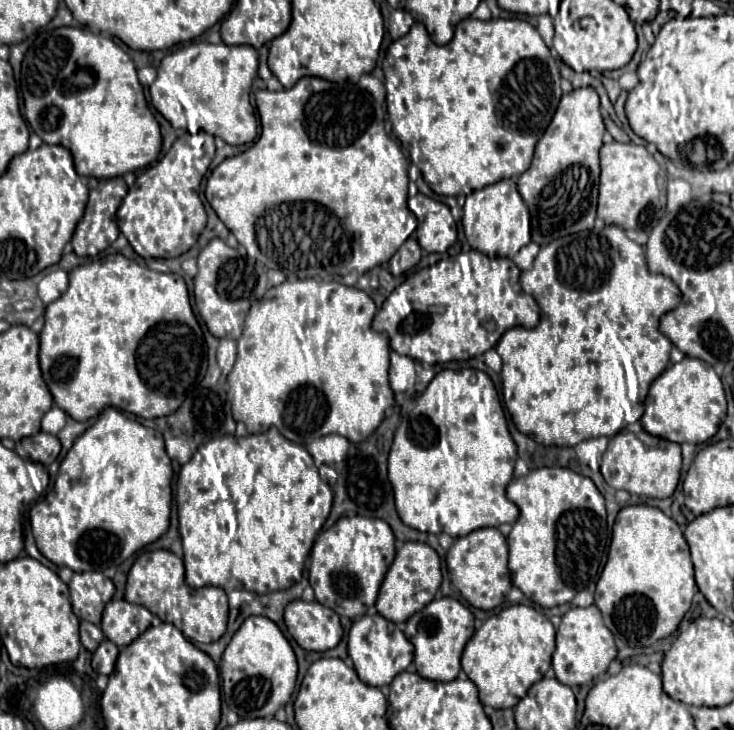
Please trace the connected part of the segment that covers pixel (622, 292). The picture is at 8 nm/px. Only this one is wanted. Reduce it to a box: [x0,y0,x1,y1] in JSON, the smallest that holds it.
[495,226,681,446]

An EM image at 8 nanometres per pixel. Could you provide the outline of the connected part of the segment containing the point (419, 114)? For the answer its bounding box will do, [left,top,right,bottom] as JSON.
[383,18,561,196]

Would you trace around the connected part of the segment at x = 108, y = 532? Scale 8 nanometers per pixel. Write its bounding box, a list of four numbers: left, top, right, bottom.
[29,408,173,572]

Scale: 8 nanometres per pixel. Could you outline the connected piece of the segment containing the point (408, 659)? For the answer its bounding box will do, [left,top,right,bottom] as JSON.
[347,614,413,688]

